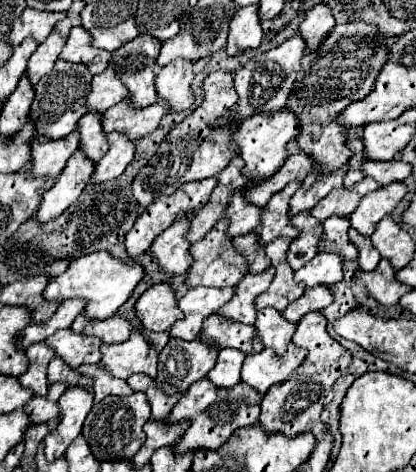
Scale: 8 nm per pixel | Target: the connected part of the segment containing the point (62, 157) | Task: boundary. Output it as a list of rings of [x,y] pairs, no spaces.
[[[74,131],[62,139],[36,137],[32,141],[32,169],[30,169],[30,173],[34,177],[48,175],[48,177],[56,179],[76,149],[80,149],[78,131]]]

